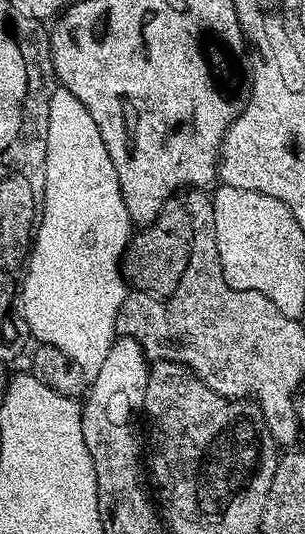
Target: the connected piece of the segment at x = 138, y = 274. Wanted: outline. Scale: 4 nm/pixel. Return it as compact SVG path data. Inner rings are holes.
M183 201L165 202L154 221L149 226L137 229L128 239L128 249L124 251L122 259L125 283L132 290L142 290L160 300L167 299L168 295L174 292L174 288L178 288L182 272L186 272L186 264L192 251L193 233L194 224Z

